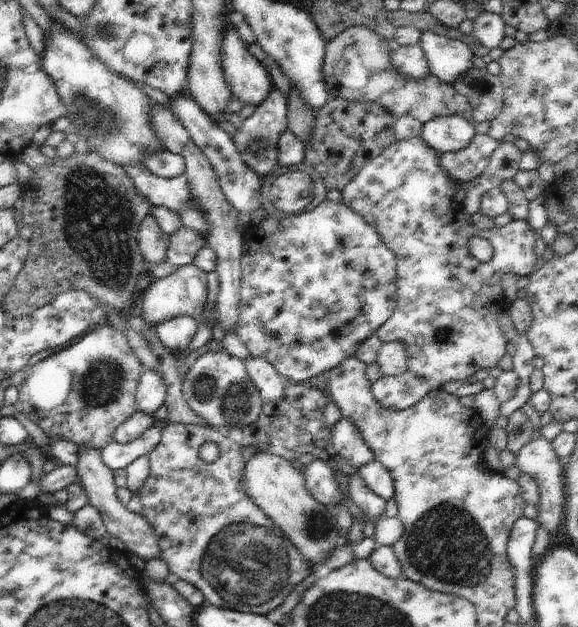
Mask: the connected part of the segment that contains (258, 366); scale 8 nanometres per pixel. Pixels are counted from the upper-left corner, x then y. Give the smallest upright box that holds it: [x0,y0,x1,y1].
[246,358,284,404]

